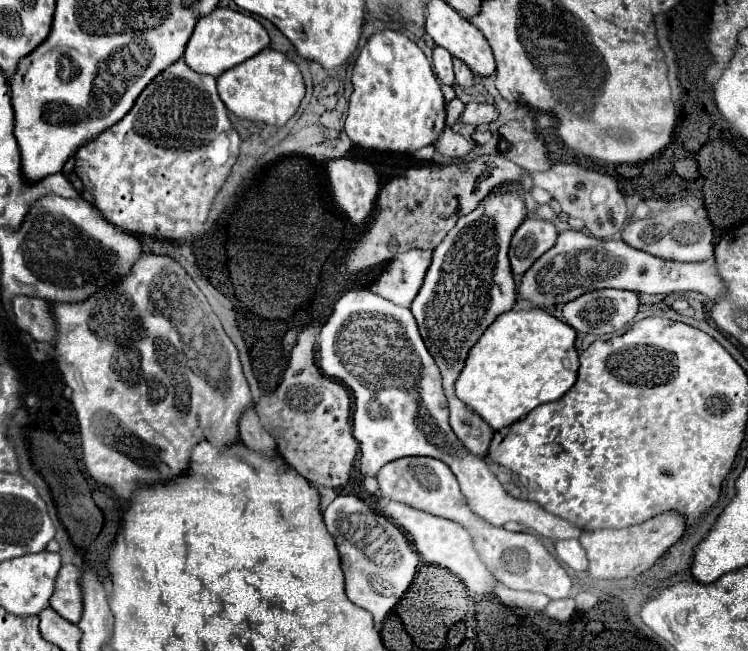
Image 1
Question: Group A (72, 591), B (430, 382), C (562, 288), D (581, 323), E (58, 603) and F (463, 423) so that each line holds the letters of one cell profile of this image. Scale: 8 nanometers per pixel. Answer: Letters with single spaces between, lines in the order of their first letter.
A E
B
C
D
F

